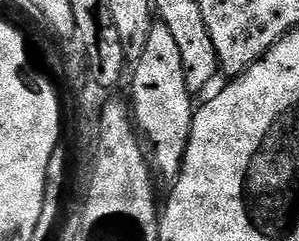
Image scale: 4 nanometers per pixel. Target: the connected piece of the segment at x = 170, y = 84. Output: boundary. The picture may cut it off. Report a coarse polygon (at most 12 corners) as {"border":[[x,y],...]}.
{"border":[[164,22],[134,64],[130,114],[155,174],[180,173],[194,95]]}

